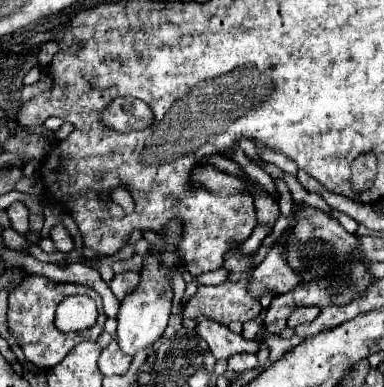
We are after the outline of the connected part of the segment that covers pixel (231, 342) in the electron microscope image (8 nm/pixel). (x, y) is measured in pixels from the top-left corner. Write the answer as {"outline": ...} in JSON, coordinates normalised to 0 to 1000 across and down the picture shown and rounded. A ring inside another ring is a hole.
{"outline":[[[521,817],[510,853],[521,868],[542,884],[547,910],[557,915],[563,930],[594,930],[604,915],[633,910],[669,915],[677,891],[664,881],[635,879],[625,863],[609,863],[594,853],[594,842],[557,837],[557,827]]]}

